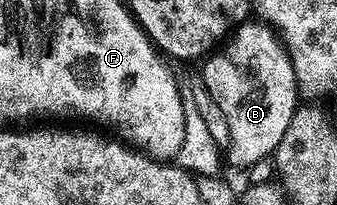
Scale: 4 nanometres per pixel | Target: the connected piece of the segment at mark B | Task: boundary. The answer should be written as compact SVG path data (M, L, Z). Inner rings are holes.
M246 20L237 27L235 33L218 49L204 59L205 67L201 76L205 80L203 88L215 98L227 120L229 129L229 145L227 162L242 168L251 167L257 160L272 155L277 149L279 140L283 140L283 132L287 132L287 124L291 124L291 116L299 105L299 91L293 65L289 53L281 39L268 25L257 20Z

